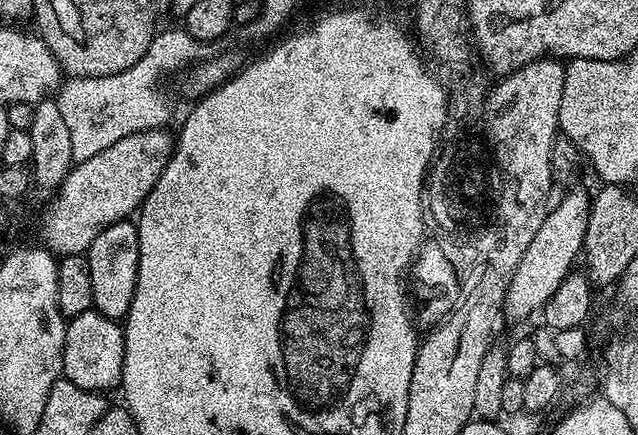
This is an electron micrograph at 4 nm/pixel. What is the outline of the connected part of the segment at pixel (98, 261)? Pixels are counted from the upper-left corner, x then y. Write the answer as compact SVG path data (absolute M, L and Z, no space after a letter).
M125 219L106 227L86 254L90 271L92 308L110 319L123 322L130 311L134 291L138 283L138 231L131 220Z

